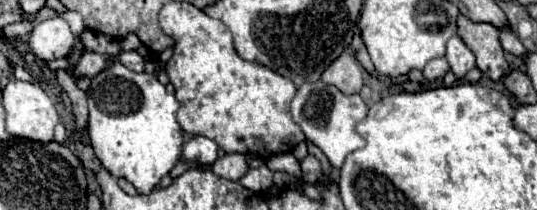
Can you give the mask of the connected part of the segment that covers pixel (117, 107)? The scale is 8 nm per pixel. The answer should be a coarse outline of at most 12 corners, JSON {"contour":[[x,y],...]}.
{"contour":[[119,60],[91,80],[89,142],[151,194],[181,162],[181,102]]}

